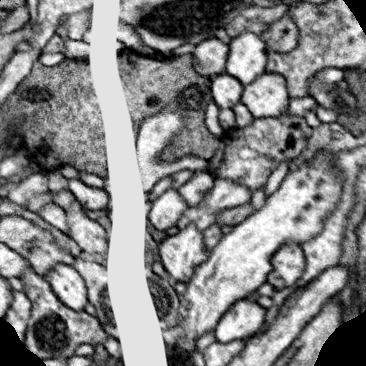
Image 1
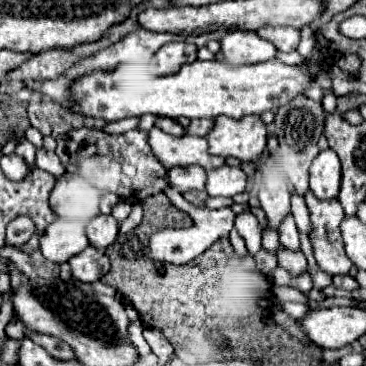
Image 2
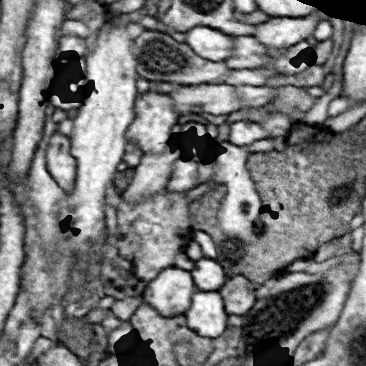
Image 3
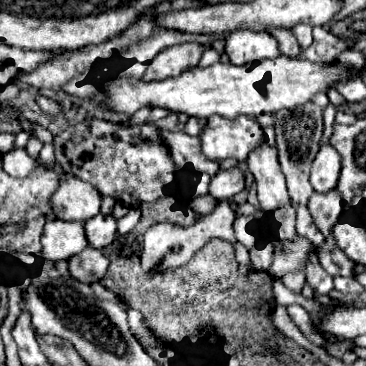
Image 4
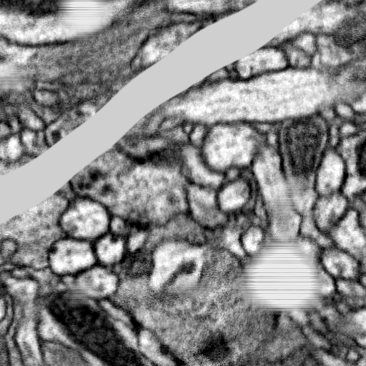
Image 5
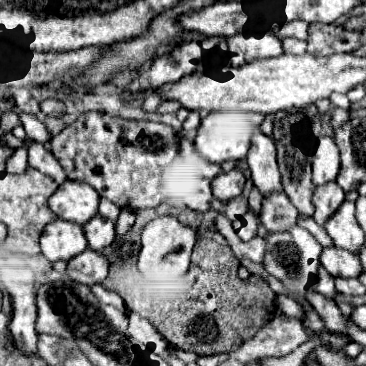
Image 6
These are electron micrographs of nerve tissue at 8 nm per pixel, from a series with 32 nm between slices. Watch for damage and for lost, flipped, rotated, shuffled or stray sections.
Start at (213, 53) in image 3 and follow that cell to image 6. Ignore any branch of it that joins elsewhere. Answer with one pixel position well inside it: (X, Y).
(326, 159)

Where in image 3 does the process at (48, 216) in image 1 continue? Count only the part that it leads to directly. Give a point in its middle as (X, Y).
(250, 96)

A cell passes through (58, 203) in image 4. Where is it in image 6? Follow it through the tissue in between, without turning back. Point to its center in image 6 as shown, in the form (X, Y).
(75, 202)

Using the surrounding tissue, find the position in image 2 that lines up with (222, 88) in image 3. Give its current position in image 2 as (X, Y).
(285, 196)

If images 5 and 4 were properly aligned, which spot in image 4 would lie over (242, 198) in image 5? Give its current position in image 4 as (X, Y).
(236, 187)

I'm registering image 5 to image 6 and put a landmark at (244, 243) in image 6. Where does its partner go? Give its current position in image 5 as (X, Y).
(251, 256)

